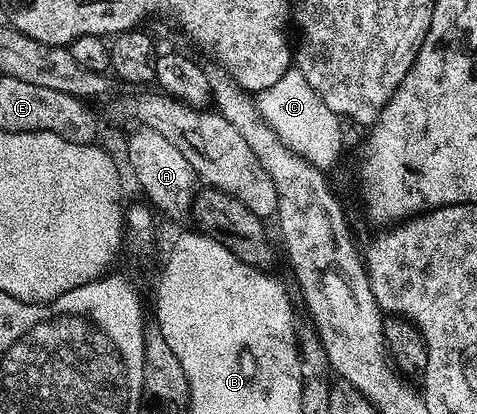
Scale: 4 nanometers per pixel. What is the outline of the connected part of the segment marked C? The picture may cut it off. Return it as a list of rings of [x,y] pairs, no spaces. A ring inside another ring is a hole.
[[[290,69],[278,84],[256,93],[257,108],[281,142],[295,155],[307,160],[313,167],[328,171],[338,158],[343,146],[342,119],[331,112],[318,93],[307,84],[301,73]]]

